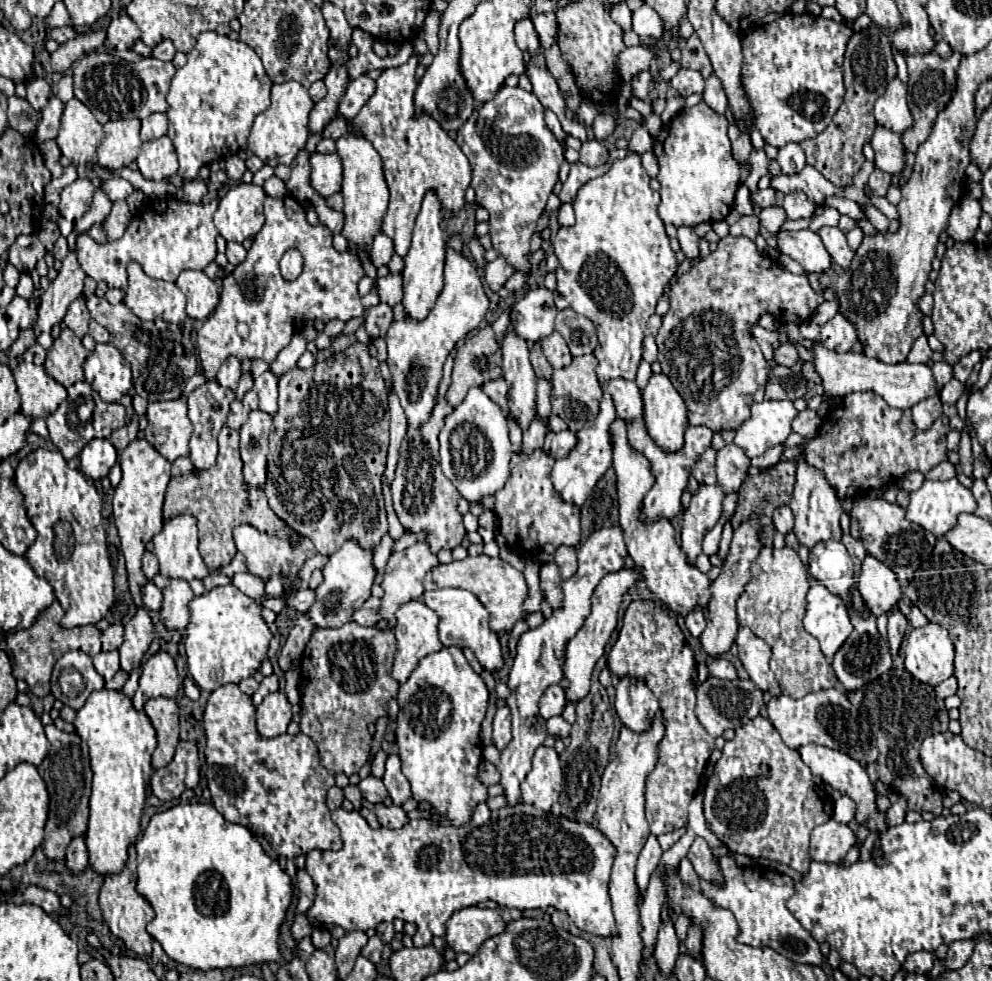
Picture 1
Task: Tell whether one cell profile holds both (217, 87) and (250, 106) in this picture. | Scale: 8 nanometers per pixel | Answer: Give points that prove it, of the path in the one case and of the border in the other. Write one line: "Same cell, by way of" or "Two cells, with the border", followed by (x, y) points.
Same cell, by way of (239, 91)

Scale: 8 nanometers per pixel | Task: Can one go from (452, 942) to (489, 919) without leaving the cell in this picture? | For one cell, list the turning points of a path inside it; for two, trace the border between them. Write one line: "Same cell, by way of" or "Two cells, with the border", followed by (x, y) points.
Same cell, by way of (452, 922), (467, 917)

